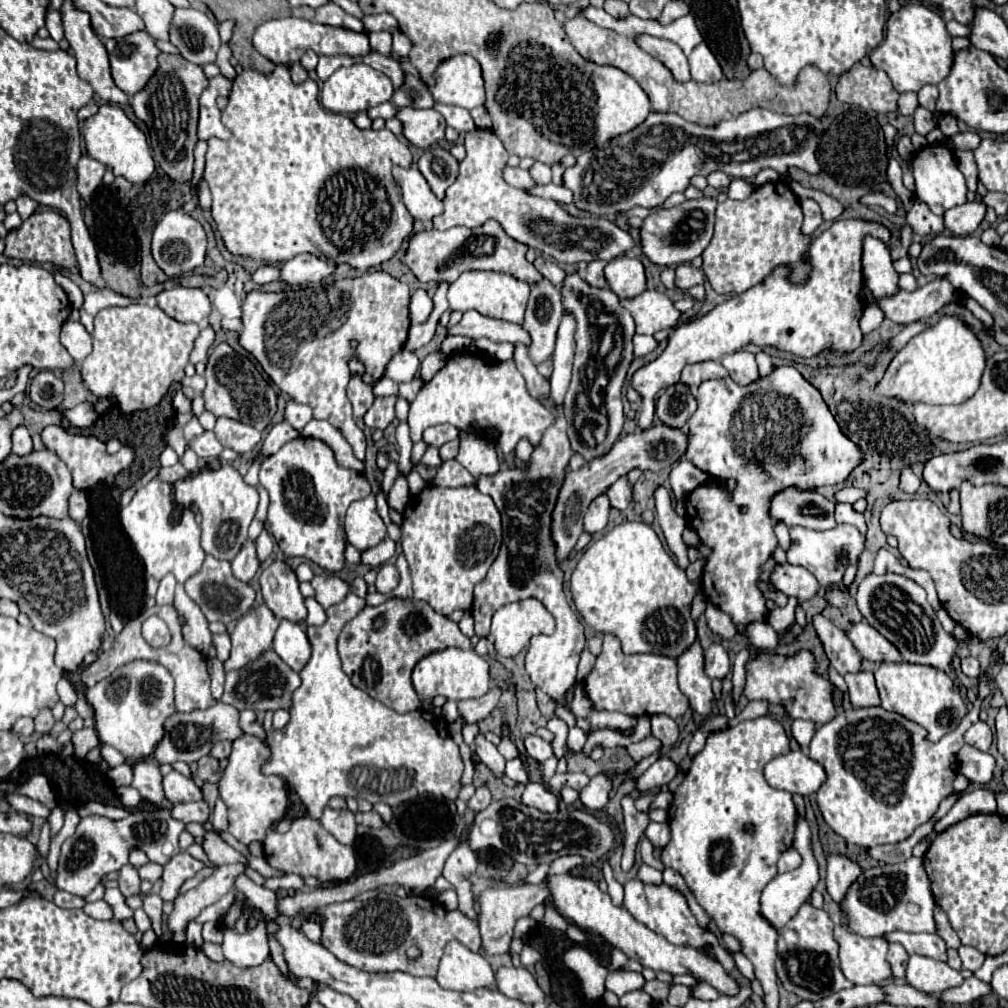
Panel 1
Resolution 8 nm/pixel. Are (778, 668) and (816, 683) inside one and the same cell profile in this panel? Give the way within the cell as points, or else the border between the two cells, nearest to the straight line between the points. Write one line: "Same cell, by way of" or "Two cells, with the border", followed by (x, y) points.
Same cell, by way of (797, 676)

